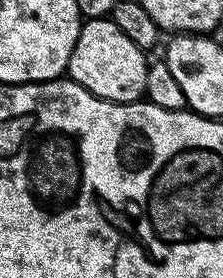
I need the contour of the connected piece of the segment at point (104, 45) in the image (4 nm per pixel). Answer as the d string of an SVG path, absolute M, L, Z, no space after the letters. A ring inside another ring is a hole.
M91 18L79 29L77 46L73 46L66 75L97 98L111 100L115 104L134 104L142 101L145 96L145 74L149 60L143 56L146 56L144 49L133 46L132 40L126 34L121 34L121 30L117 30L117 26L110 18Z

